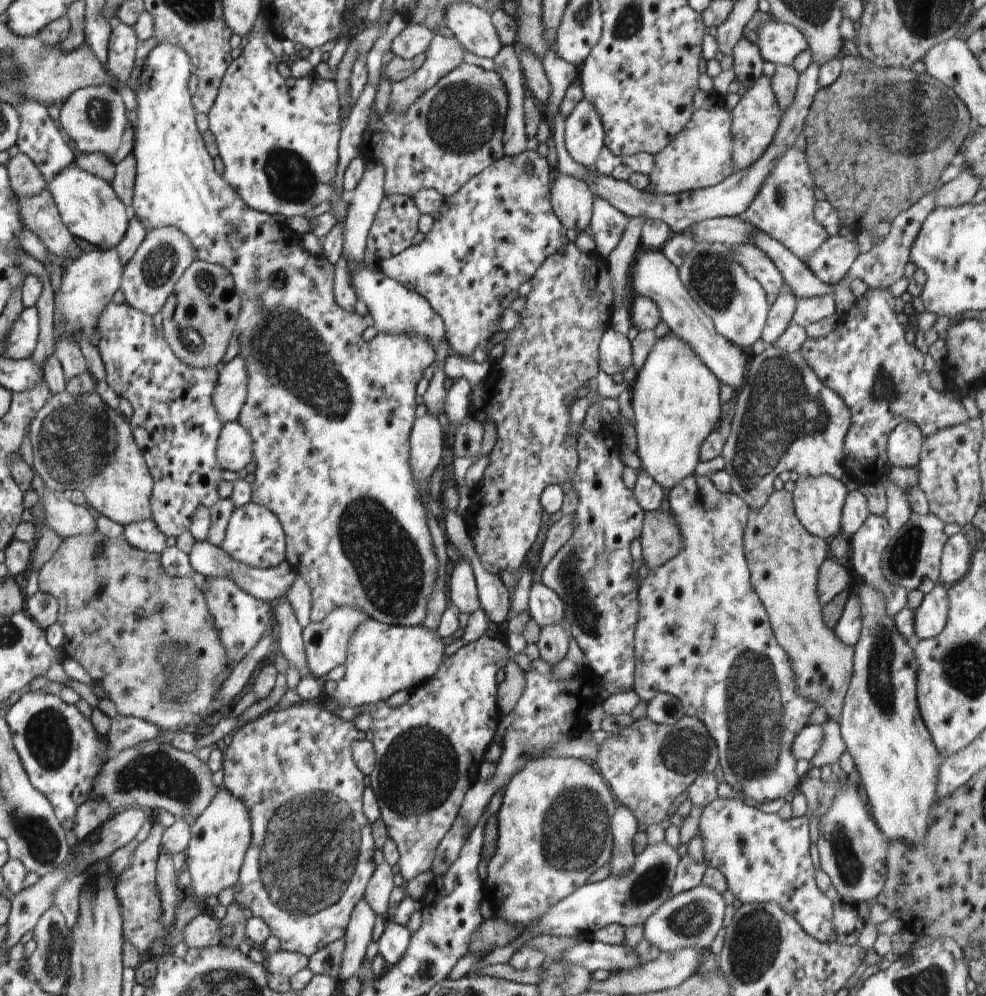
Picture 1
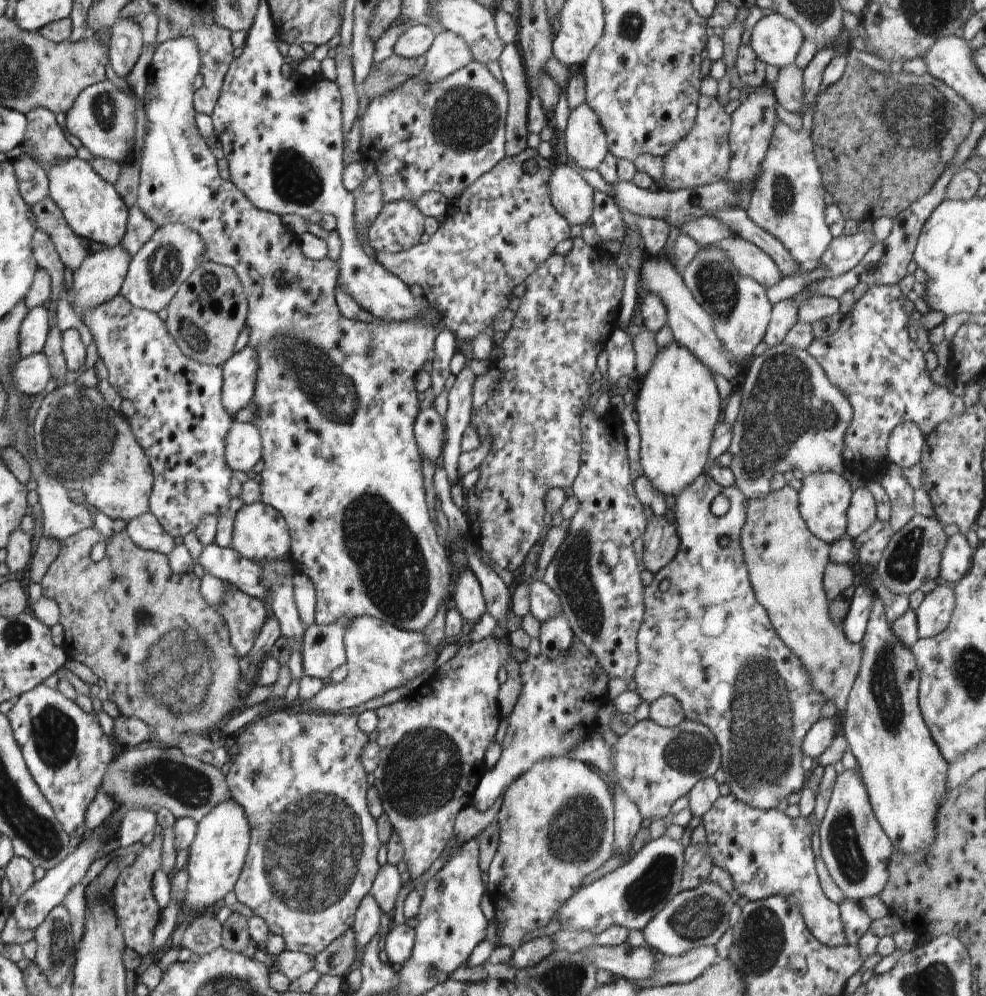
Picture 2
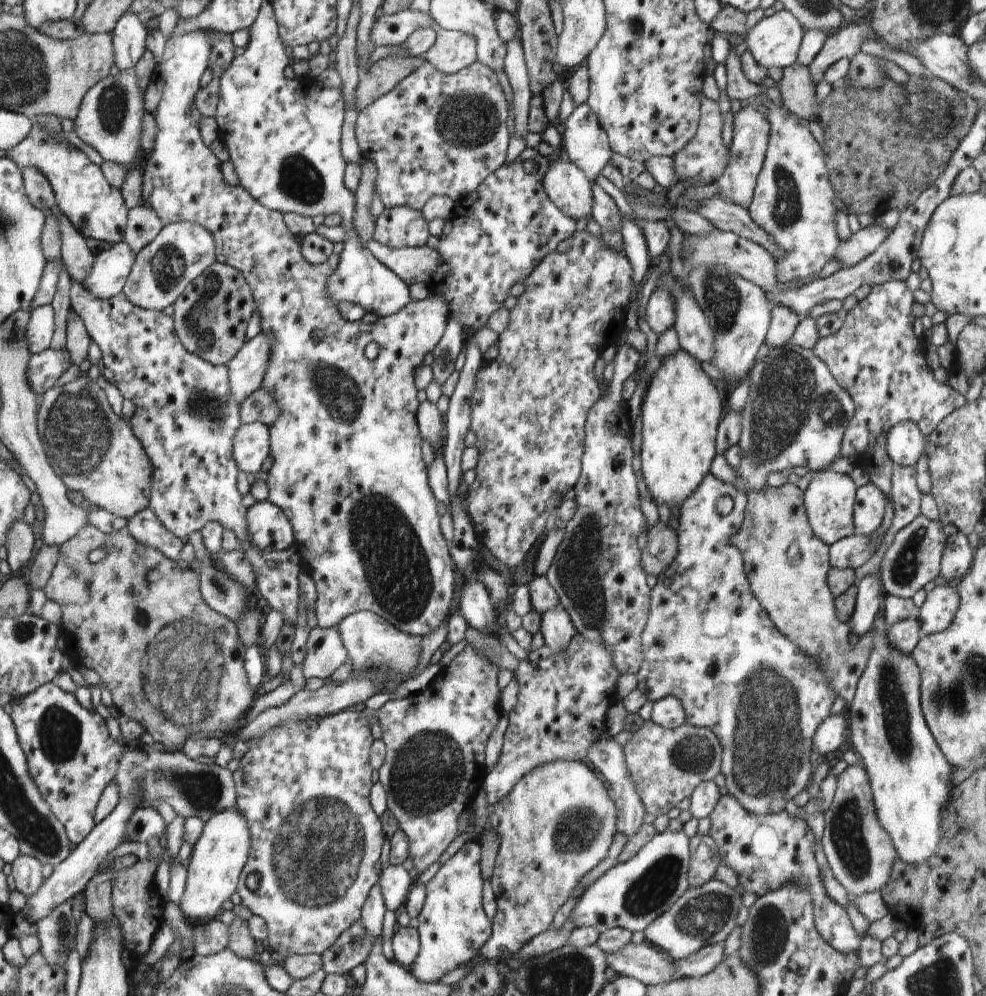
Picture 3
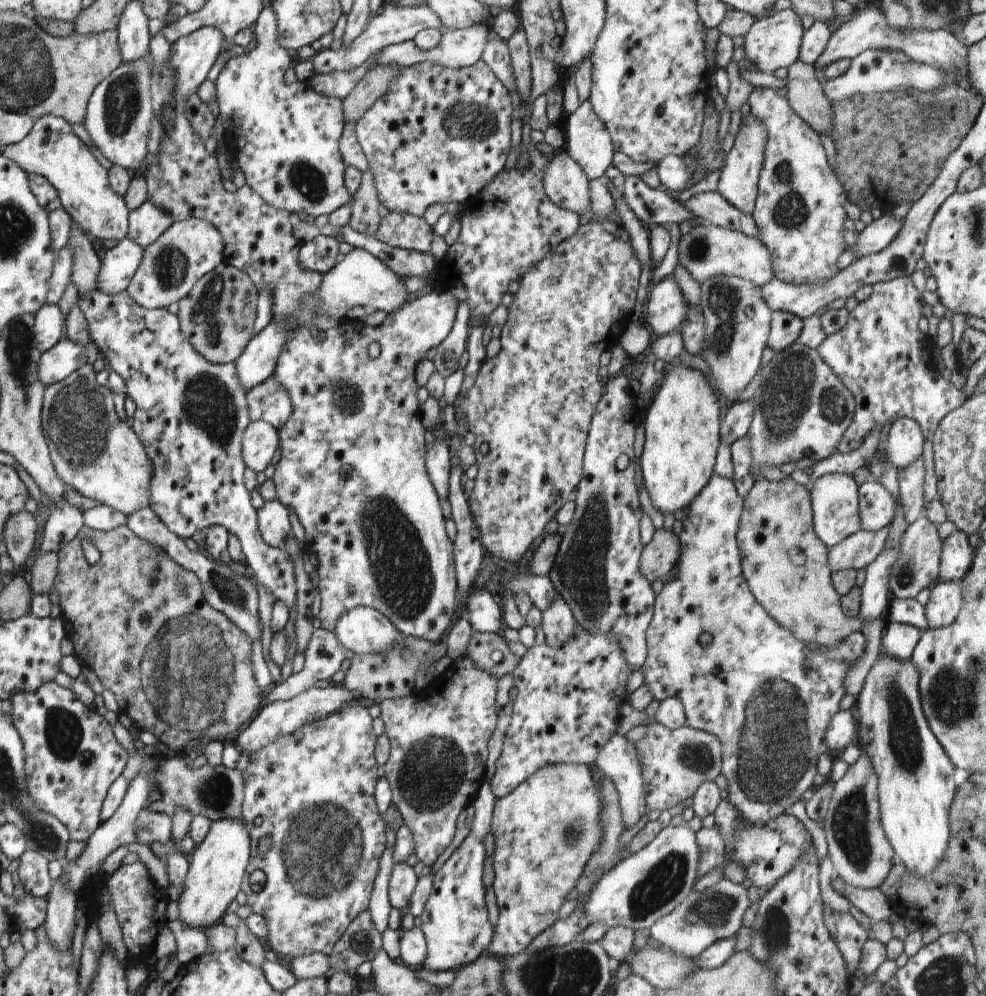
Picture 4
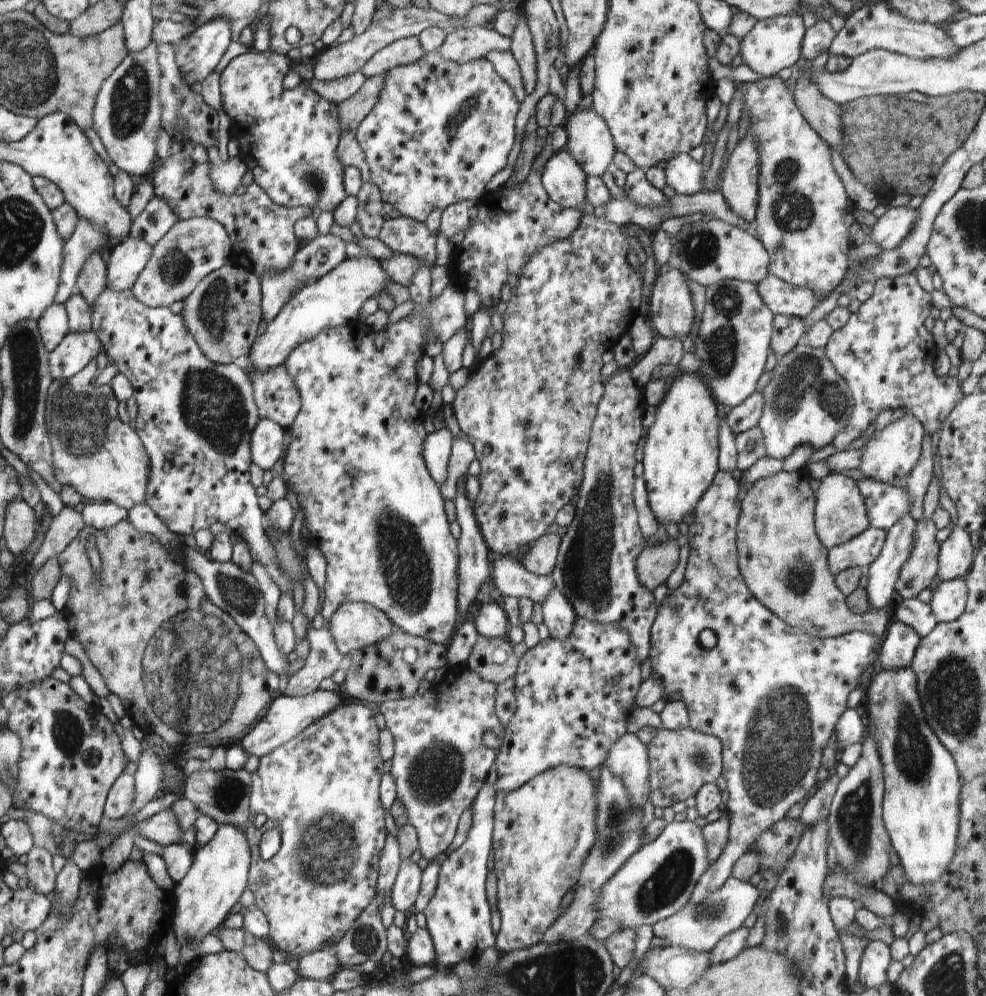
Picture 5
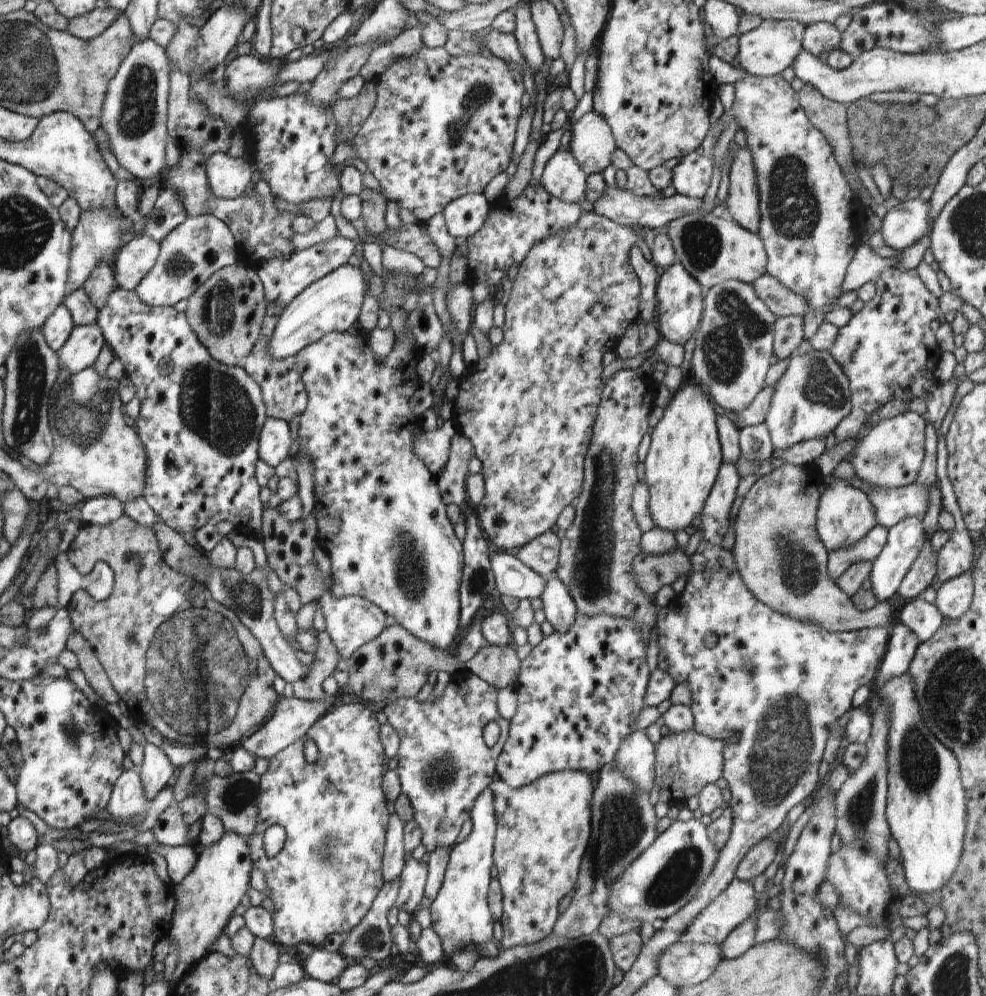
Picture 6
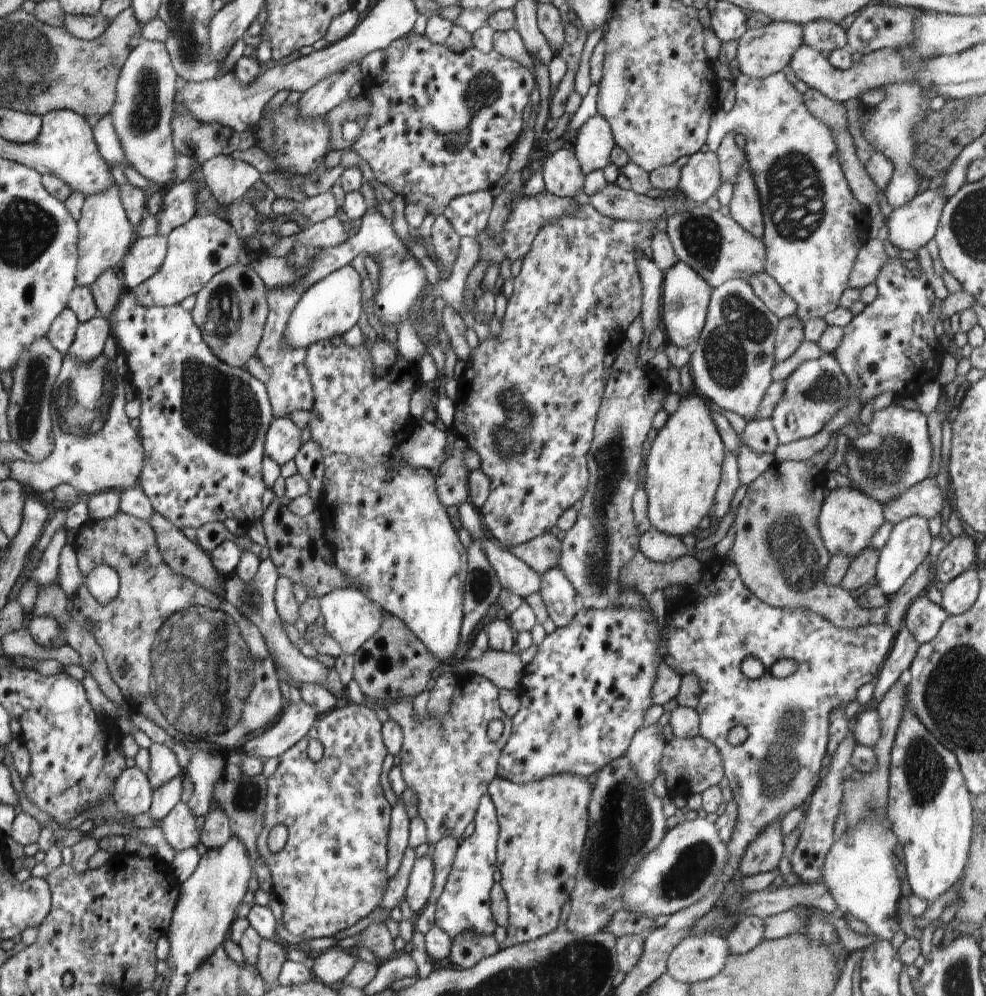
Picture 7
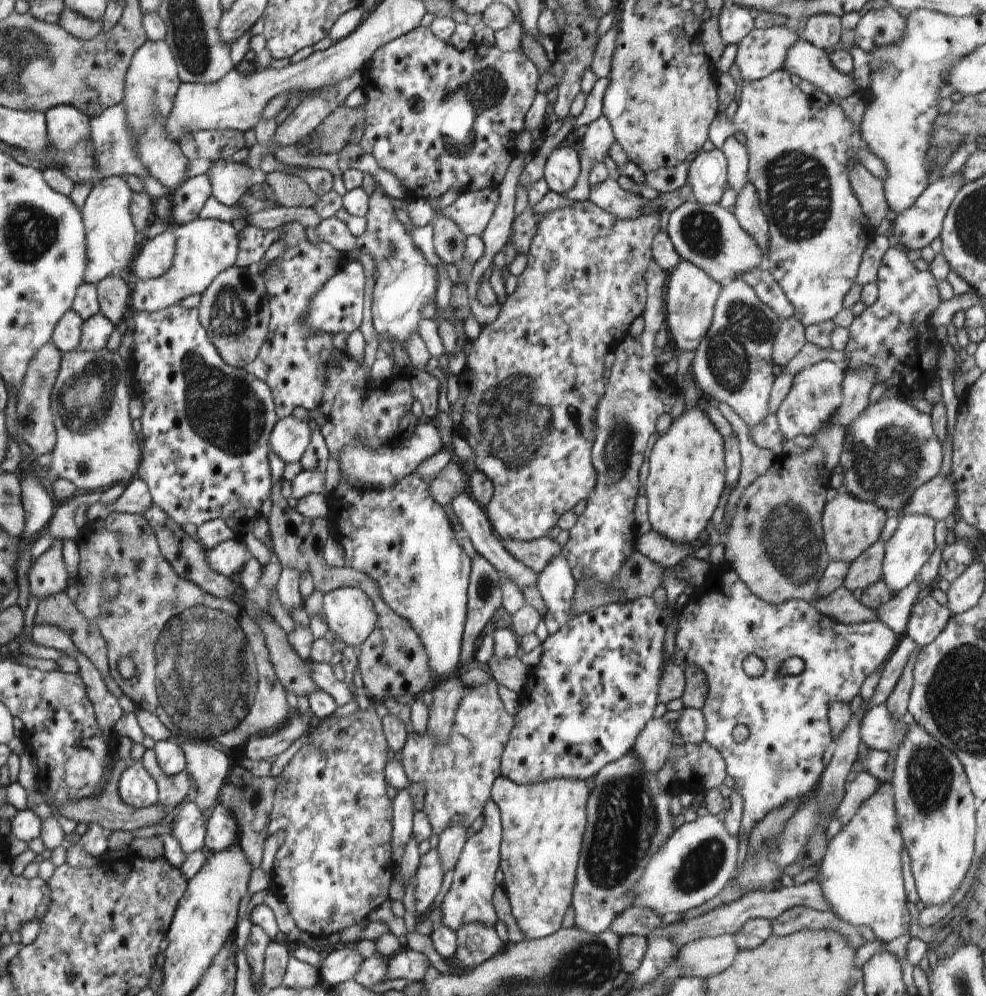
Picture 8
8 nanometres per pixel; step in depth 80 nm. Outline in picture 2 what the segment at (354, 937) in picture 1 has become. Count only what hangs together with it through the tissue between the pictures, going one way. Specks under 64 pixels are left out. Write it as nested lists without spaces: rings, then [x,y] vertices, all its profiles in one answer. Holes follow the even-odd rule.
[[[368,893],[356,909],[355,919],[351,929],[355,935],[355,959],[352,961],[350,970],[359,968],[363,959],[363,952],[367,944],[378,932],[382,910],[376,899]]]

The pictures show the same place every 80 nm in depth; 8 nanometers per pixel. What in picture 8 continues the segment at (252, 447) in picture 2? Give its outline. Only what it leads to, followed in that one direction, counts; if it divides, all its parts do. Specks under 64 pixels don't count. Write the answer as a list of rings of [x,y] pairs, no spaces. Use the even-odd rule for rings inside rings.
[[[293,416],[276,421],[271,432],[271,448],[285,464],[298,462],[310,444],[309,422],[301,422]]]

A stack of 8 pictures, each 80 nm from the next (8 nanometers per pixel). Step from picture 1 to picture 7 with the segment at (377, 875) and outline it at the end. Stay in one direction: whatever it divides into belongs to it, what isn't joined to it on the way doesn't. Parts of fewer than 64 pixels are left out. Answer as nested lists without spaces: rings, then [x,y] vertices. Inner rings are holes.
[[[424,855],[414,861],[405,890],[405,899],[412,912],[419,914],[426,906],[433,887],[433,858]]]

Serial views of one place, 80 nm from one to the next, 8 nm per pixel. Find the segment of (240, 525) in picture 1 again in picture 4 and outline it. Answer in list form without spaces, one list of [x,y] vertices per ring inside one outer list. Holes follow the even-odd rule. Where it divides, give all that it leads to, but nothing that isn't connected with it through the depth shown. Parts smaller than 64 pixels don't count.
[[[278,499],[268,501],[257,510],[259,533],[271,547],[283,548],[292,531],[288,509]]]

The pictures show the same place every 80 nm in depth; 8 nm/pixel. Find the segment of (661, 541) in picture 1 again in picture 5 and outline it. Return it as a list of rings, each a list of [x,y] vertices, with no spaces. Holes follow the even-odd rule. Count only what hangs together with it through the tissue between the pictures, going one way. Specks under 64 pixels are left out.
[[[668,537],[662,542],[648,545],[636,558],[636,578],[646,589],[654,591],[659,584],[666,584],[678,563],[683,539]]]

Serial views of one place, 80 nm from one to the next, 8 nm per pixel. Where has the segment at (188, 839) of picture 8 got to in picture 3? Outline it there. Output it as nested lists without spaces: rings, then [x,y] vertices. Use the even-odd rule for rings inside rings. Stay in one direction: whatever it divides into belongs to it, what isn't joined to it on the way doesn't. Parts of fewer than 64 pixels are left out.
[[[138,807],[127,824],[127,838],[135,843],[146,843],[151,837],[162,839],[166,824],[156,808]]]

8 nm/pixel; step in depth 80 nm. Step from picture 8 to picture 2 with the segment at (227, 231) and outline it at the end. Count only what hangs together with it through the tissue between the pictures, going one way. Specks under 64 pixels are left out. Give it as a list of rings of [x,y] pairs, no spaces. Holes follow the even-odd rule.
[[[182,223],[158,226],[148,244],[138,249],[127,270],[122,286],[122,295],[133,307],[158,313],[191,276],[195,268],[208,261],[203,239],[196,231]]]

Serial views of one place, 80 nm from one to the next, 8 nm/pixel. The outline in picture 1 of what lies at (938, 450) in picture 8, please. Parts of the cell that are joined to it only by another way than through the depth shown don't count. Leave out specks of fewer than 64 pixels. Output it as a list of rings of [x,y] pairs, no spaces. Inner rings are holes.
[[[900,422],[887,438],[887,457],[891,466],[916,467],[925,436],[916,423]]]

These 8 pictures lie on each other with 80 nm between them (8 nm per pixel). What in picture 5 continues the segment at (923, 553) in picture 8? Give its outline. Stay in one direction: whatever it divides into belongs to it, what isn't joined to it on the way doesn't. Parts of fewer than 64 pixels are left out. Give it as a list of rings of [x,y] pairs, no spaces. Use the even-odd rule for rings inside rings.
[[[904,513],[889,528],[878,558],[866,569],[869,610],[888,608],[900,569],[911,554],[916,523],[910,513]]]

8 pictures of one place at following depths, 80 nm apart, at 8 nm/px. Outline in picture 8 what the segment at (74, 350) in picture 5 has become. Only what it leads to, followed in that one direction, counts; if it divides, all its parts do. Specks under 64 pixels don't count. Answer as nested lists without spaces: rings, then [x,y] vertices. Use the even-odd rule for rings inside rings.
[[[98,312],[85,320],[82,325],[82,334],[76,350],[96,352],[106,348],[110,334],[116,326],[102,313]]]

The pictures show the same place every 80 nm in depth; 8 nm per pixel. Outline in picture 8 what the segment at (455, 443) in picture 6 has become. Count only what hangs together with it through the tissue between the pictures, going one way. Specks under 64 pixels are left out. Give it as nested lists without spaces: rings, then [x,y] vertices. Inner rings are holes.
[[[456,459],[451,460],[429,482],[430,494],[440,506],[450,504],[458,495],[468,493],[469,477],[470,474],[456,463]]]

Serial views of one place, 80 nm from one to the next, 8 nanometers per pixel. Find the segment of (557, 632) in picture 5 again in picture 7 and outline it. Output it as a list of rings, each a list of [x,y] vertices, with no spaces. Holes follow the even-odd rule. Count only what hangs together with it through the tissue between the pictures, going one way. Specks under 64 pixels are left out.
[[[560,566],[552,567],[541,576],[539,593],[547,615],[557,627],[568,626],[580,609],[577,592]]]

